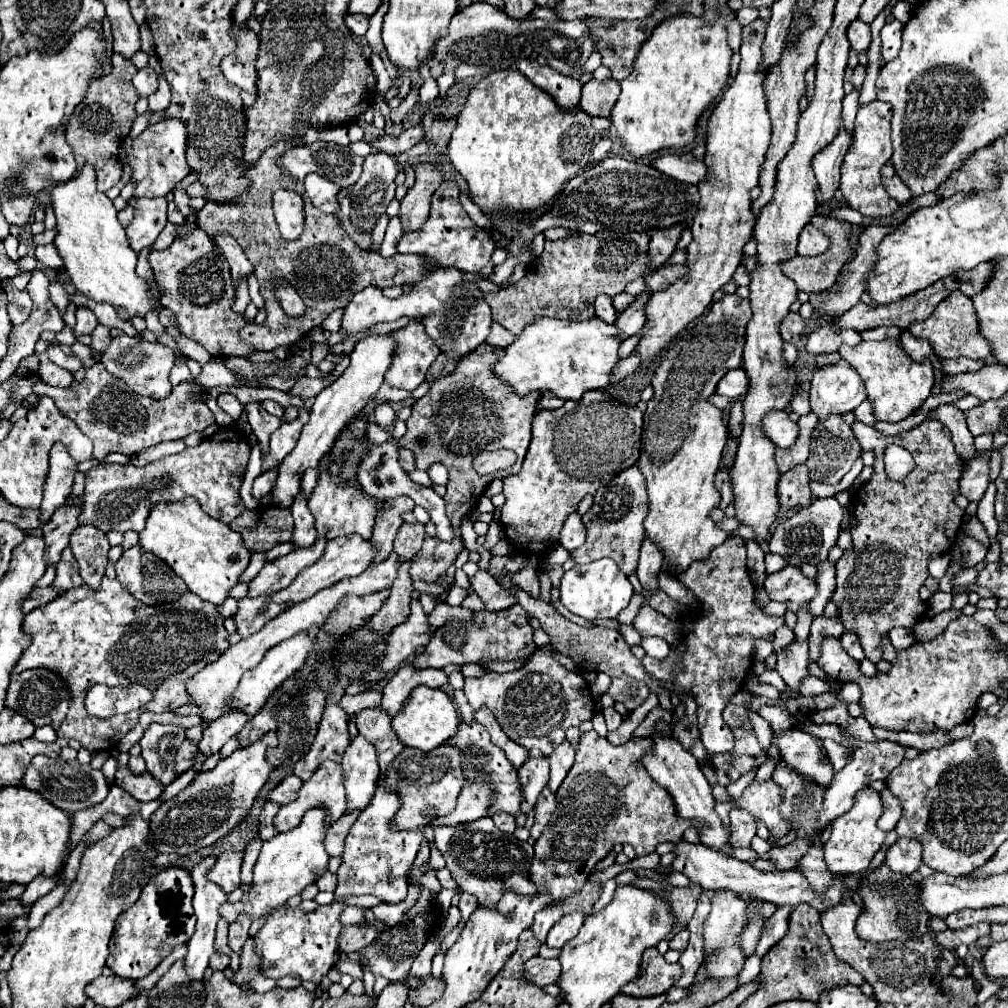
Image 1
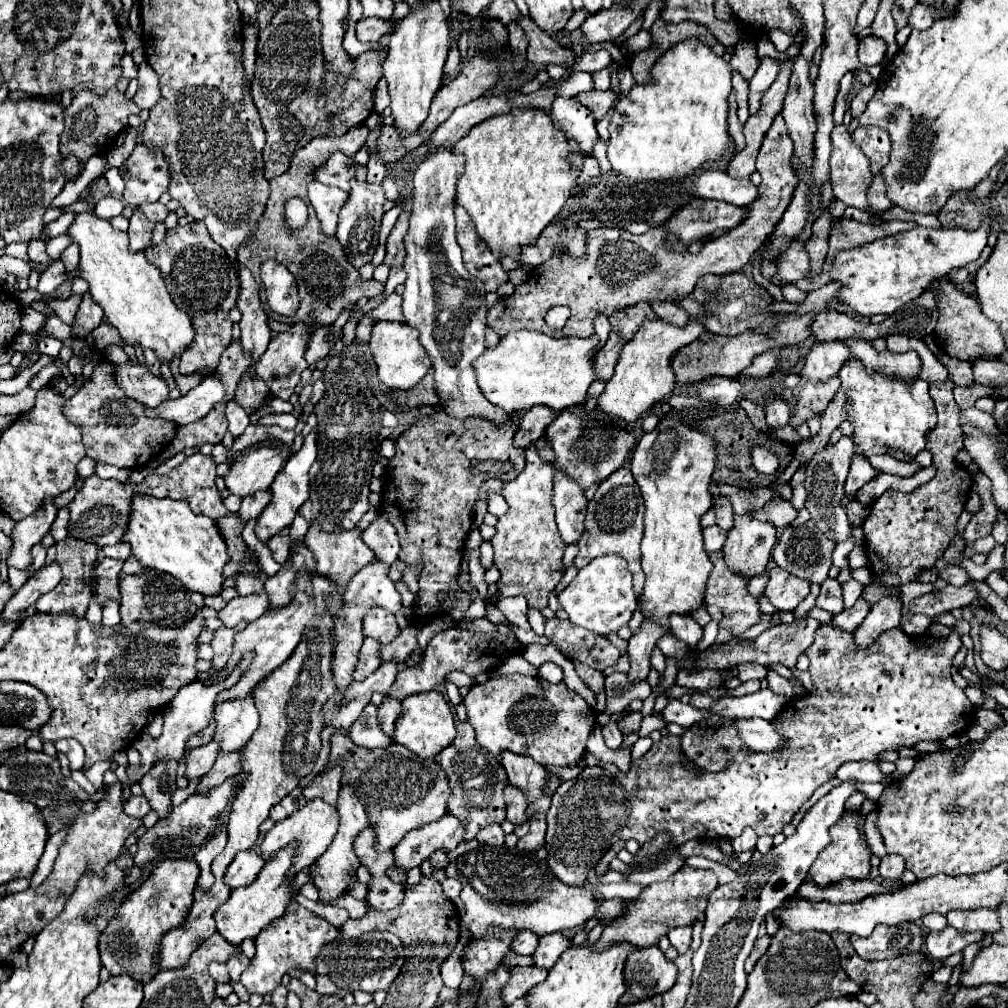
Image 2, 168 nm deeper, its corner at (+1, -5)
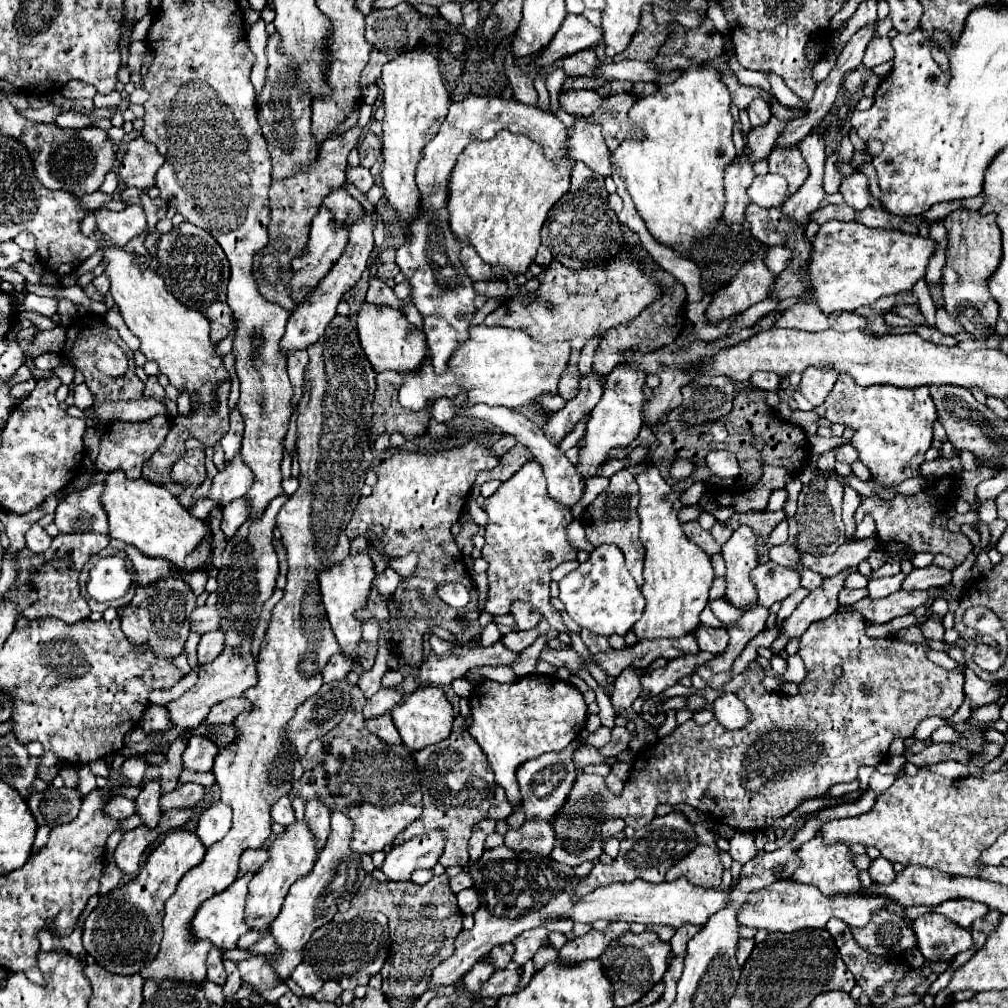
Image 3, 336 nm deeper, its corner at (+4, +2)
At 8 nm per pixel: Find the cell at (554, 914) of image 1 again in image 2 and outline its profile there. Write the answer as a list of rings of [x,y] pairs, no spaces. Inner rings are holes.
[[[518,932],[518,936],[514,938],[514,944],[512,944],[512,952],[532,954],[536,950],[536,944],[538,944],[538,936],[534,932]]]

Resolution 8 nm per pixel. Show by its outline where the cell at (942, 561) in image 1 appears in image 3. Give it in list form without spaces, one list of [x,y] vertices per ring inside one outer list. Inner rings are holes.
[[[995,499],[993,501],[985,501],[978,512],[980,522],[991,523],[997,518]]]

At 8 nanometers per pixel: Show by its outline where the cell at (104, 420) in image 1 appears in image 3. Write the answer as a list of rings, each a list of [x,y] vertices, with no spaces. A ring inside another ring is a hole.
[[[155,415],[153,419],[143,421],[143,423],[123,423],[123,421],[111,423],[105,429],[105,437],[101,437],[99,455],[97,455],[97,461],[95,461],[97,469],[99,471],[121,469],[121,471],[125,471],[125,475],[129,479],[141,477],[143,463],[161,447],[169,429],[171,429],[171,419],[167,415]]]

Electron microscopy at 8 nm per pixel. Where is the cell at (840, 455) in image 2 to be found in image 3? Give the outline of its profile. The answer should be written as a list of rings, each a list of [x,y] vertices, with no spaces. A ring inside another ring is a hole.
[[[825,471],[821,479],[813,481],[811,485],[803,487],[799,493],[799,505],[797,505],[797,547],[801,553],[811,555],[831,555],[845,543],[845,529],[841,521],[841,501],[843,501],[843,485],[837,477],[831,477],[831,471]]]

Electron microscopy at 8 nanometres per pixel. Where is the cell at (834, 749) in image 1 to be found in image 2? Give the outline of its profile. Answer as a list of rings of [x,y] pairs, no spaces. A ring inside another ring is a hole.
[[[848,762],[842,764],[836,772],[838,780],[860,780],[860,782],[880,782],[882,780],[882,772],[880,772],[880,764],[878,762]]]

